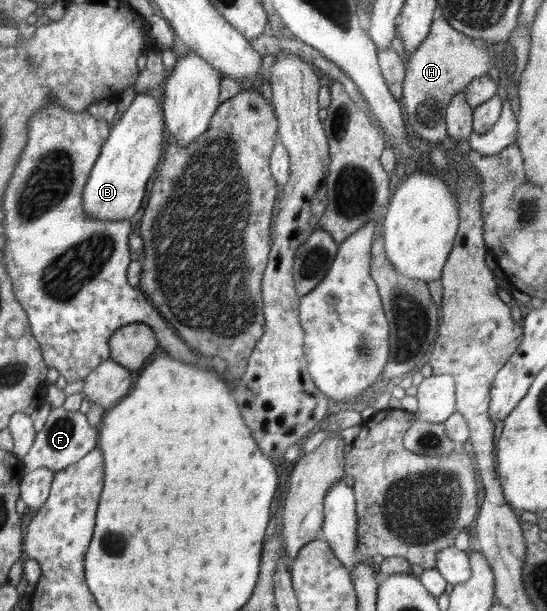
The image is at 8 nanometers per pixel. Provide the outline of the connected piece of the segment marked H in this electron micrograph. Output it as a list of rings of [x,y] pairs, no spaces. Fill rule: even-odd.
[[[446,18],[433,20],[426,39],[418,46],[406,63],[403,81],[403,96],[400,102],[406,107],[409,127],[420,135],[421,139],[441,142],[447,137],[446,115],[450,100],[465,91],[466,86],[477,77],[488,75],[491,67],[499,63],[509,67],[515,63],[514,49],[507,43],[487,44],[460,33]]]

